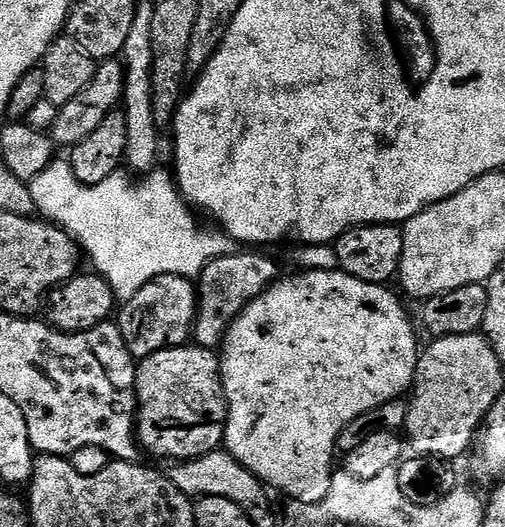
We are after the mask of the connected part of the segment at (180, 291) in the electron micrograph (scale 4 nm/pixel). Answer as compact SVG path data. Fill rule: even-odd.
M176 273L176 274L163 274L162 276L158 276L154 280L150 280L150 284L146 284L142 288L138 288L138 292L136 295L133 296L131 302L127 303L126 310L128 310L128 326L127 329L130 331L132 329L131 337L134 339L136 337L136 342L138 345L144 349L144 352L151 352L154 350L165 350L167 346L182 346L185 345L193 337L194 334L194 327L196 324L196 317L198 311L198 286L195 281L191 277L185 276L183 273Z

